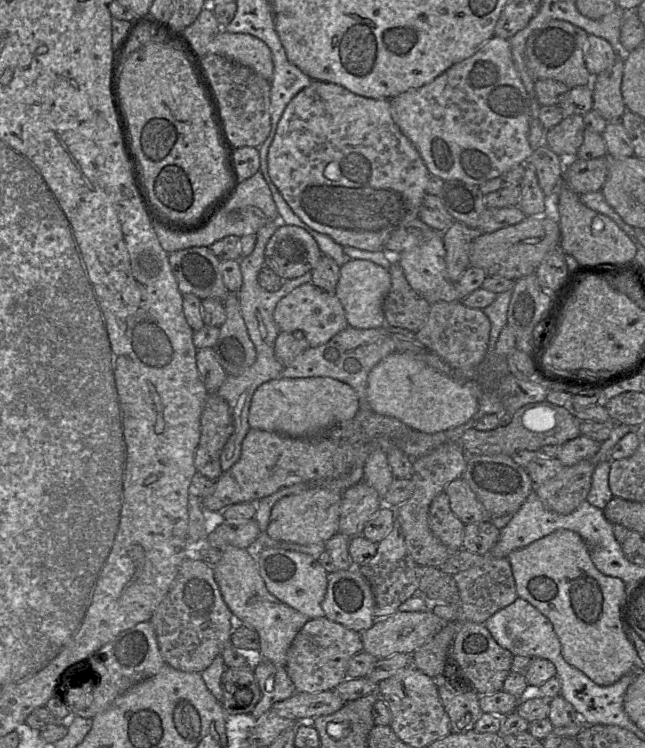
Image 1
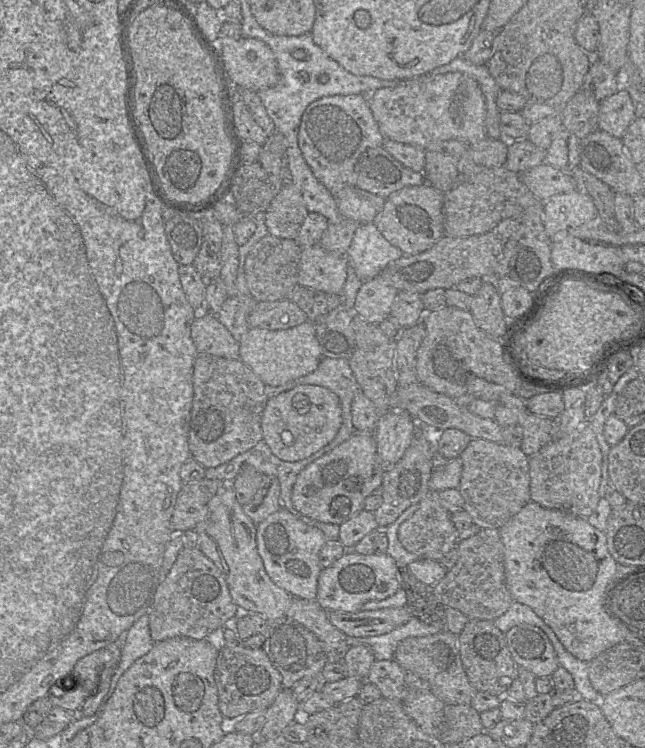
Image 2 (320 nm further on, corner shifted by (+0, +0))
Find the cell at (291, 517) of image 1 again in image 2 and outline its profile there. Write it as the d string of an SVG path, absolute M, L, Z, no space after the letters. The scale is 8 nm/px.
M357 432L298 475L291 500L301 514L322 523L341 525L364 510L366 498L381 489L386 470L377 452L373 432Z

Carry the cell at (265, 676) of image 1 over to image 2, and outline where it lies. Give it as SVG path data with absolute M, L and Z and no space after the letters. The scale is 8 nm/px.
M289 617L269 622L269 635L262 648L272 665L280 672L282 687L292 689L299 680L306 676L321 675L321 671L329 659L316 635Z

